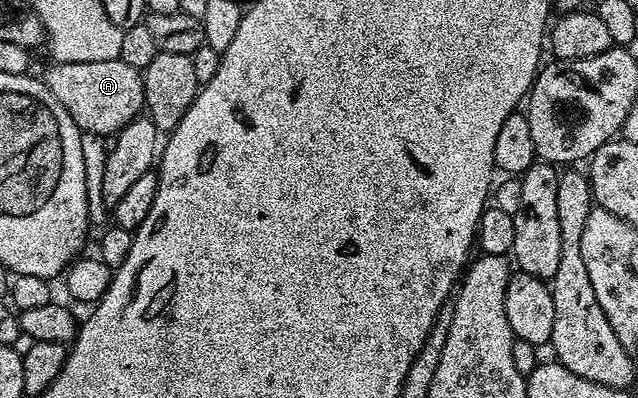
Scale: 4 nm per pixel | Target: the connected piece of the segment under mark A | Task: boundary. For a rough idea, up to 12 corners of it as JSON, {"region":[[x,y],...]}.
{"region":[[123,59],[51,62],[46,87],[79,131],[117,136],[146,106]]}

